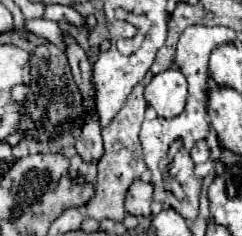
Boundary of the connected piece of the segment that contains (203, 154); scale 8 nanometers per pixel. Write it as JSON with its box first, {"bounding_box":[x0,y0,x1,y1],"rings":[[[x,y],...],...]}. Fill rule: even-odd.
{"bounding_box":[192,142,210,164],"rings":[[[206,142],[194,144],[194,148],[192,148],[192,162],[194,162],[194,164],[202,164],[202,162],[206,162],[208,158],[210,158],[210,150],[208,150]]]}

